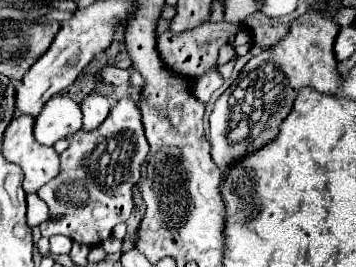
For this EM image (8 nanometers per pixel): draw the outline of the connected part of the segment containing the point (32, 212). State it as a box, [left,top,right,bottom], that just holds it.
[26,194,50,228]

